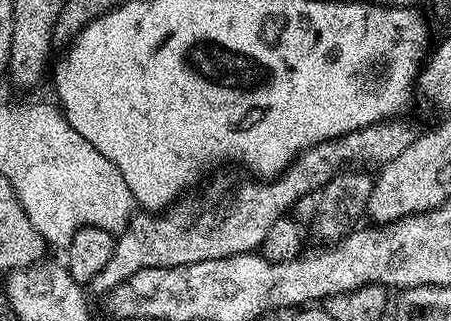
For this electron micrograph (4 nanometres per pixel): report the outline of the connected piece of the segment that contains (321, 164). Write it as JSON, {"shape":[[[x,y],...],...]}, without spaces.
{"shape":[[[395,118],[386,126],[374,124],[371,128],[353,130],[344,136],[315,144],[312,148],[305,148],[291,161],[290,166],[285,171],[280,172],[274,178],[248,178],[235,170],[216,171],[210,177],[212,180],[207,185],[204,183],[198,190],[188,191],[180,196],[171,207],[154,214],[132,215],[131,221],[127,223],[127,229],[118,233],[113,258],[109,258],[105,270],[101,270],[101,274],[97,274],[97,278],[91,280],[90,291],[100,292],[100,294],[109,293],[121,282],[133,278],[141,270],[176,268],[193,262],[205,262],[213,258],[229,258],[233,254],[255,252],[262,249],[265,234],[269,234],[269,226],[273,226],[273,222],[277,222],[282,216],[288,215],[292,211],[290,208],[298,200],[303,200],[306,196],[314,197],[335,175],[350,169],[352,166],[369,166],[365,164],[382,166],[393,162],[393,158],[397,158],[397,154],[401,154],[401,150],[413,146],[413,142],[420,135],[420,129],[415,129],[413,125],[406,124],[403,118]]]}

